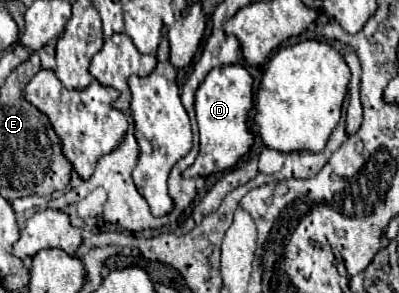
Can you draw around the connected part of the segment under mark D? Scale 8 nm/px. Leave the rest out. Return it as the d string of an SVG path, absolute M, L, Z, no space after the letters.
M221 65L209 71L205 81L195 91L195 113L199 123L199 155L183 177L207 177L233 167L251 147L253 135L247 127L247 113L253 107L253 79L249 71L235 65Z

